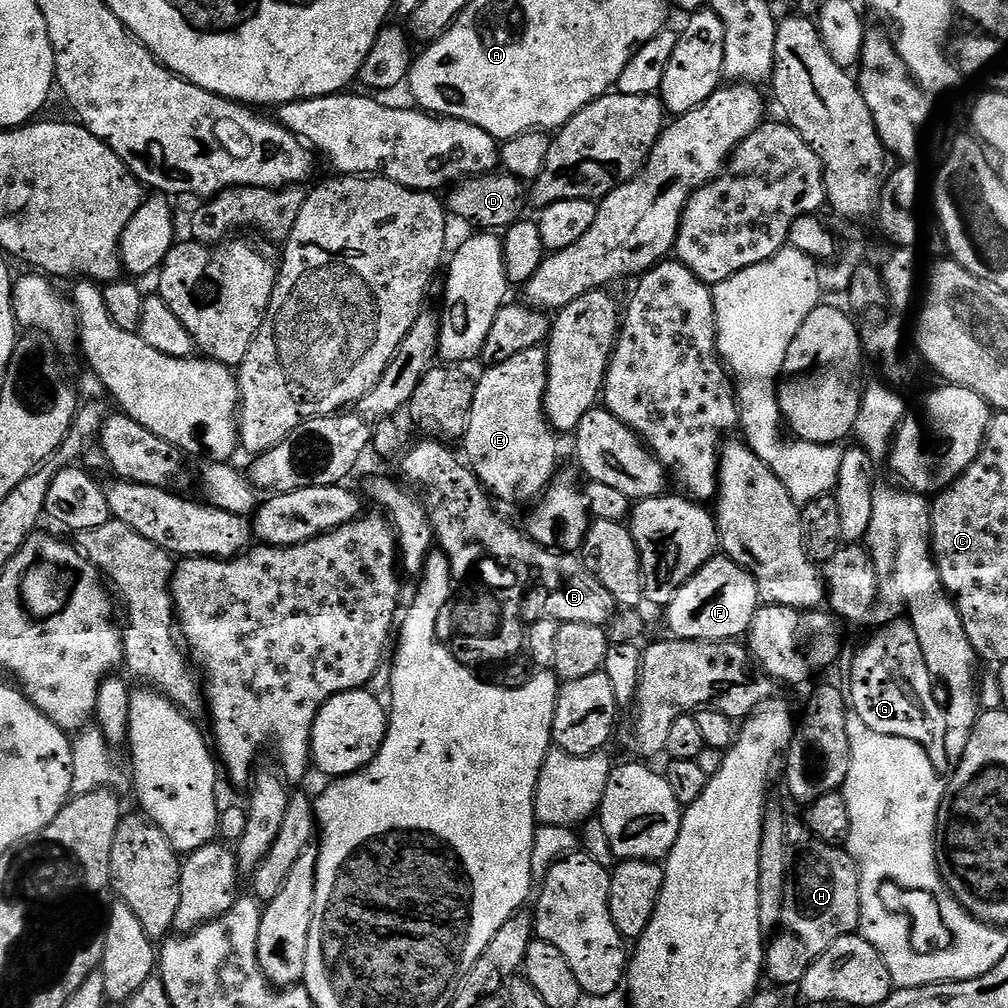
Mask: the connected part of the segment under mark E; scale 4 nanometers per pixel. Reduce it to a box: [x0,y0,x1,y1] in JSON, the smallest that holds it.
[462,347,558,505]

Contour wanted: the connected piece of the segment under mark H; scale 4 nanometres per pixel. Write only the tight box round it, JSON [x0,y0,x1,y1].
[764,823,860,986]

